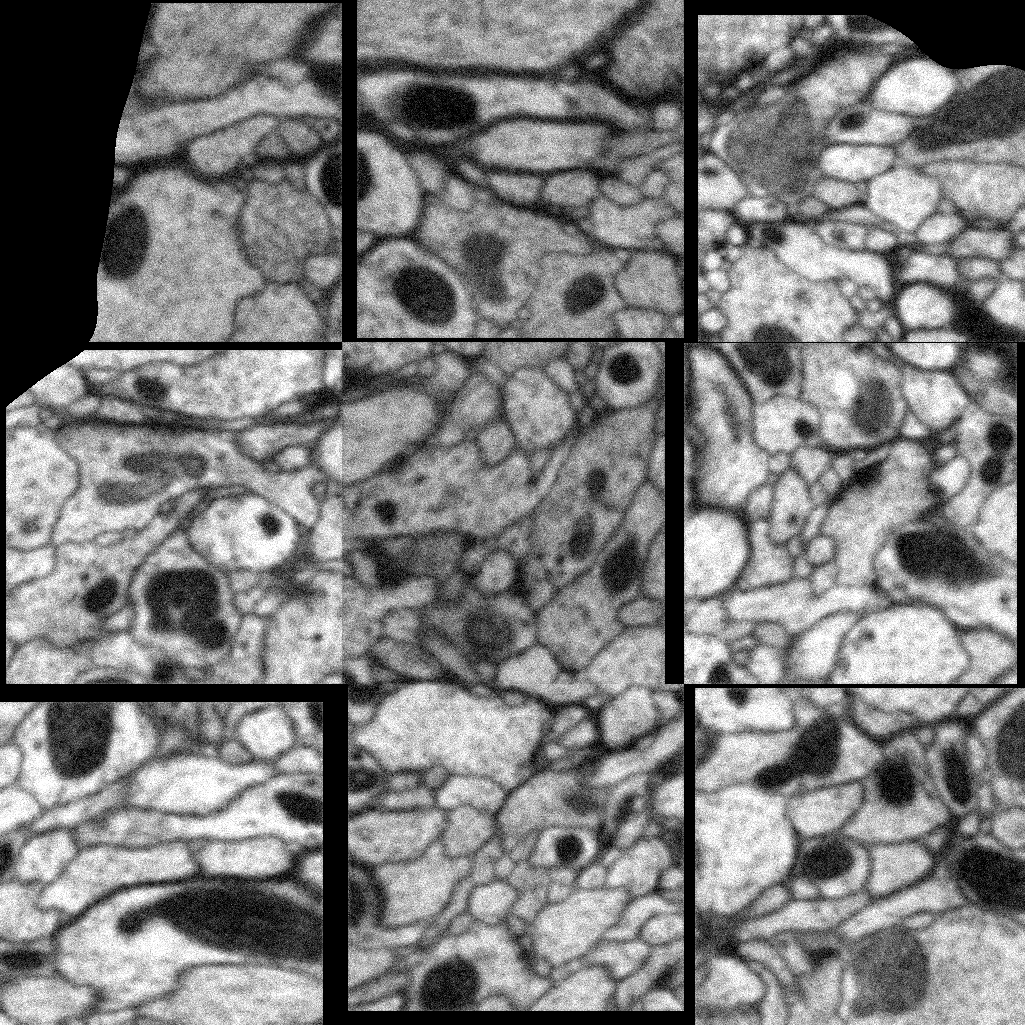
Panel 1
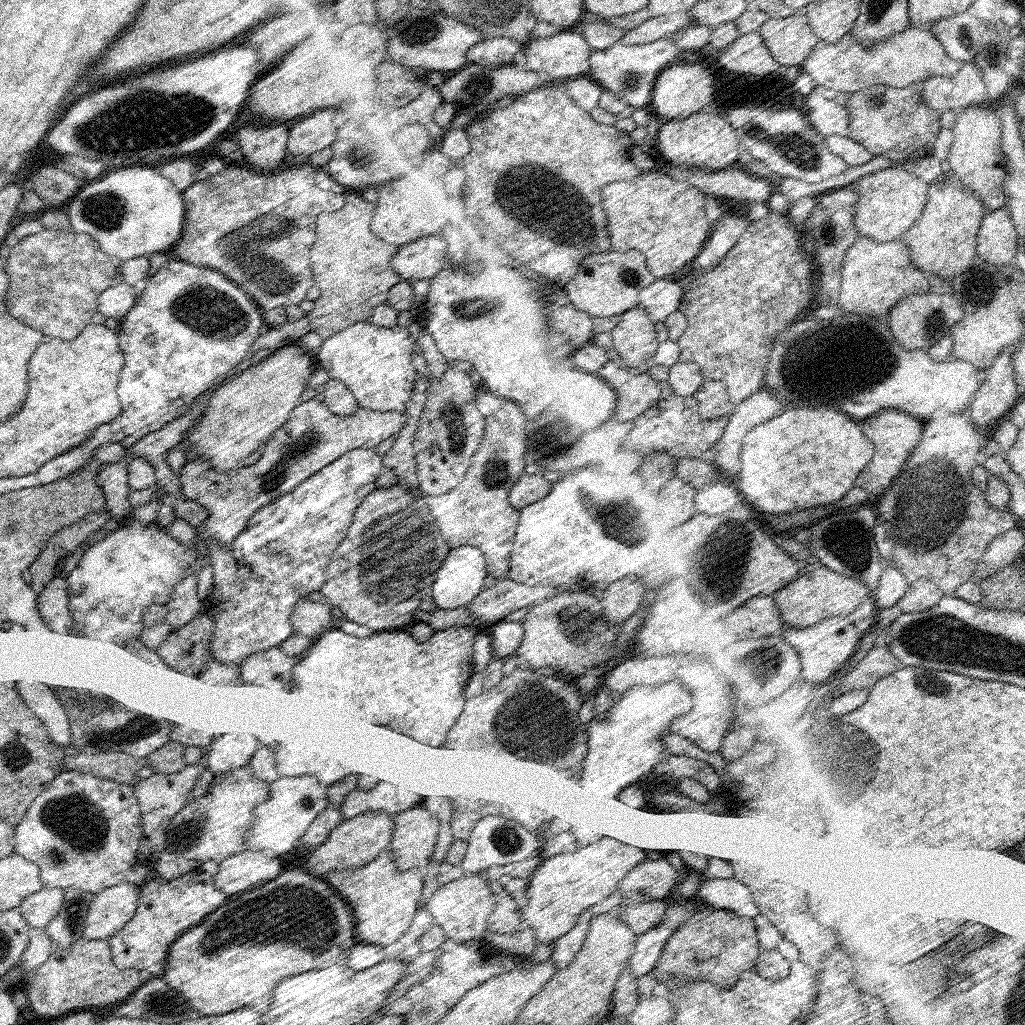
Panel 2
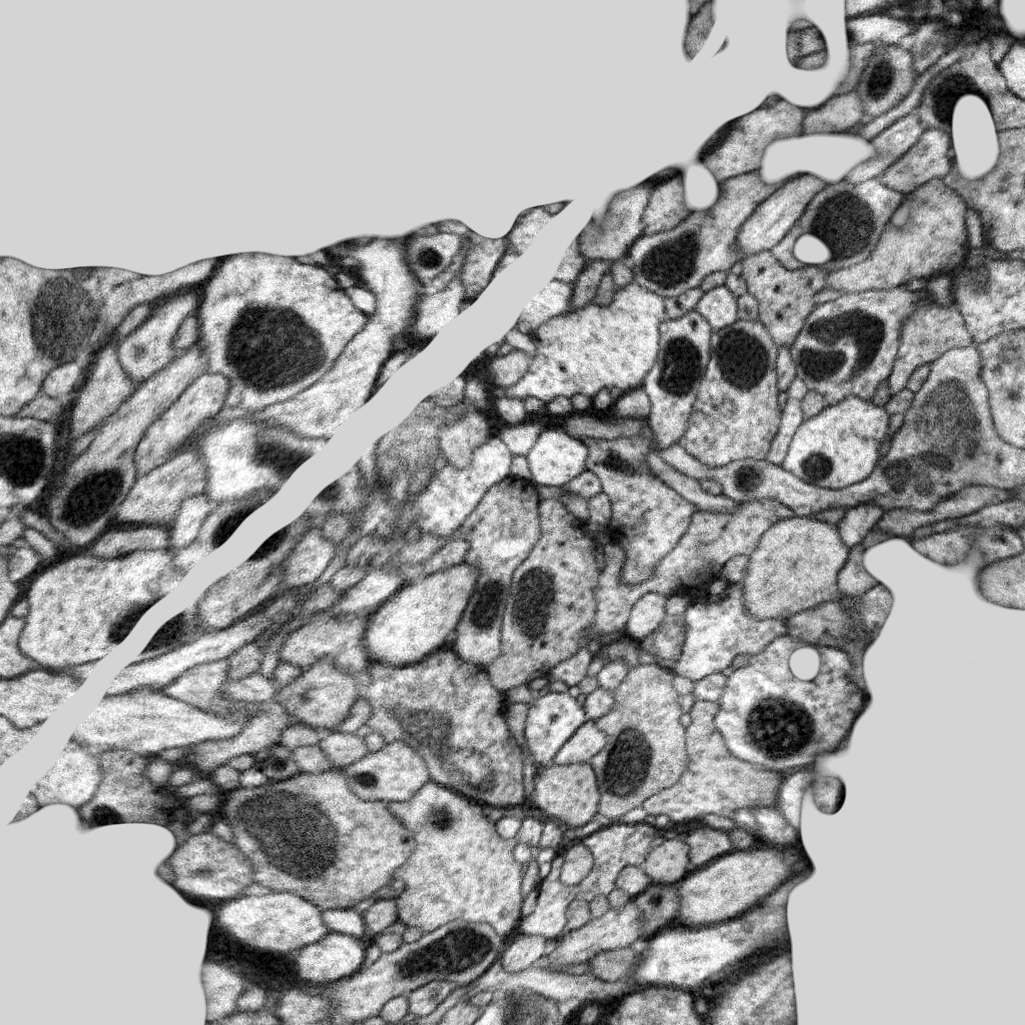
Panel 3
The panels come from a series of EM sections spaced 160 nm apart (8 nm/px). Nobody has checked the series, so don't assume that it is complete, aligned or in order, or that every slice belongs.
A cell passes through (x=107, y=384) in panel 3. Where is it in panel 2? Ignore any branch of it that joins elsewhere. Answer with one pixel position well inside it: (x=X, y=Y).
(x=826, y=647)

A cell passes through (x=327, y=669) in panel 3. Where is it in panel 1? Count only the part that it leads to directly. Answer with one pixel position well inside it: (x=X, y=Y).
(x=792, y=507)

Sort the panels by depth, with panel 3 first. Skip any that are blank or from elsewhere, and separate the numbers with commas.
3, 1, 2

